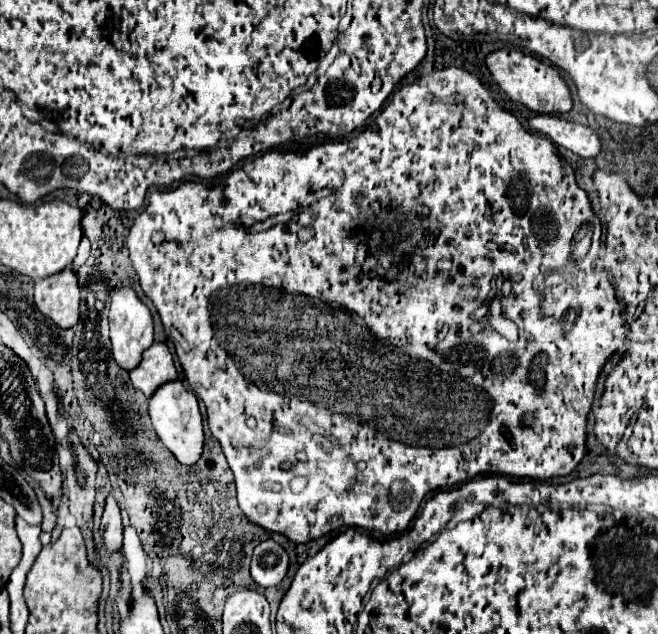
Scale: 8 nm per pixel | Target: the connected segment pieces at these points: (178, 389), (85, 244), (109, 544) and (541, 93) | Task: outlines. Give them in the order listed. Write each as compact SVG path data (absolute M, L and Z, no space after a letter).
M168 381L166 385L160 385L156 393L148 399L148 413L154 425L154 431L158 433L160 441L176 455L176 459L184 465L192 465L200 459L202 447L204 447L204 431L202 431L202 415L198 409L198 399L192 391L188 391L182 381Z
M84 237L82 243L80 243L80 247L78 247L78 255L76 255L74 261L72 261L72 269L76 271L76 269L88 259L88 255L90 255L90 241Z
M114 497L106 499L104 515L102 515L102 537L108 553L118 553L122 549L122 521L120 521L120 507Z
M518 49L492 51L486 55L486 67L492 73L492 79L496 81L496 85L512 101L522 103L536 113L568 113L572 107L570 91L568 91L566 83L562 81L562 77L558 75L558 71L552 65L548 65L528 53L522 53Z

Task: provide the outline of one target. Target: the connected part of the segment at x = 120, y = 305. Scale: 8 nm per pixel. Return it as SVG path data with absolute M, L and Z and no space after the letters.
M120 287L112 295L112 305L110 305L110 339L112 339L112 355L116 363L130 371L134 365L140 363L142 351L148 349L154 343L154 325L152 325L152 315L148 307L138 299L136 291L130 287Z

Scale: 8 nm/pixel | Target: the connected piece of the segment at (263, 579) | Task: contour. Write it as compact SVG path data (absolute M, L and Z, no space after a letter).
M272 539L262 541L256 545L252 555L250 573L254 583L260 587L274 587L278 585L288 571L288 553Z

